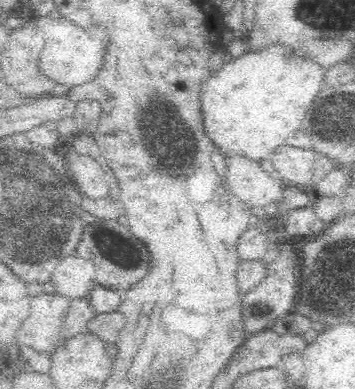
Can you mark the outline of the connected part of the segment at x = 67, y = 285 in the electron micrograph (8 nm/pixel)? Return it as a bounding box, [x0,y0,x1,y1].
[51,256,95,299]

